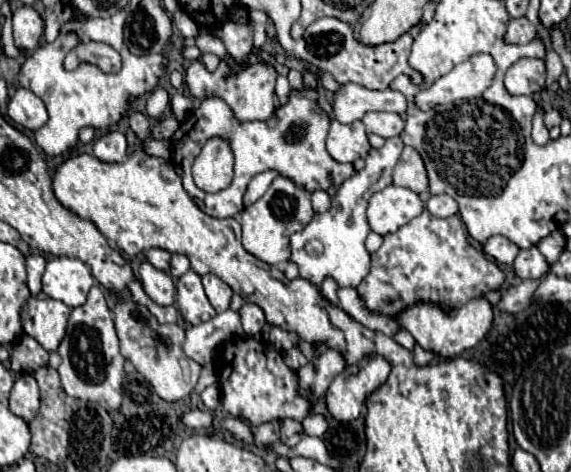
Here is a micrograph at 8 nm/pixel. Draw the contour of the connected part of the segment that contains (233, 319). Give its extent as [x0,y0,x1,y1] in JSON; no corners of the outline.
[183,309,243,365]

